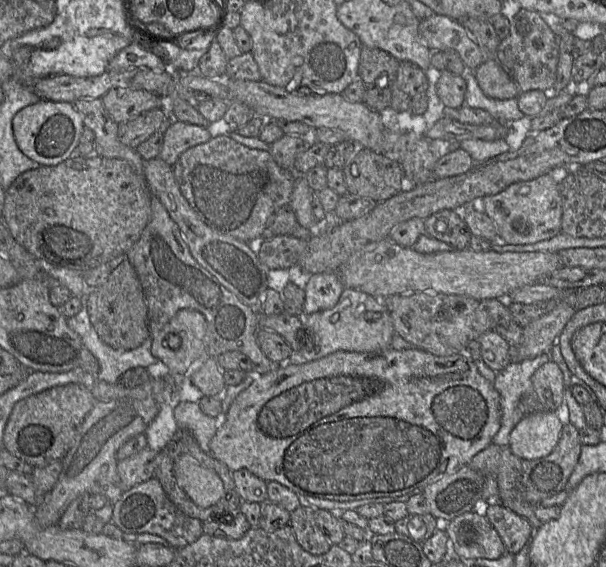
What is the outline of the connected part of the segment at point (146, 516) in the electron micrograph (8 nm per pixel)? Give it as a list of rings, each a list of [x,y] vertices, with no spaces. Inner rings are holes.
[[[155,477],[123,491],[119,500],[113,504],[112,522],[124,533],[149,533],[160,536],[174,549],[196,542],[203,534],[203,523],[181,512],[169,500]]]

